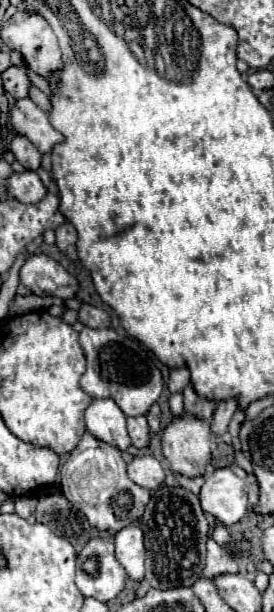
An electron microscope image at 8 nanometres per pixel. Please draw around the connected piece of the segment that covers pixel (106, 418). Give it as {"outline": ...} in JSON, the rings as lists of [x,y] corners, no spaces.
{"outline":[[[109,398],[91,402],[91,406],[85,410],[85,424],[87,424],[87,430],[95,438],[99,438],[119,450],[127,450],[131,446],[123,412]]]}

